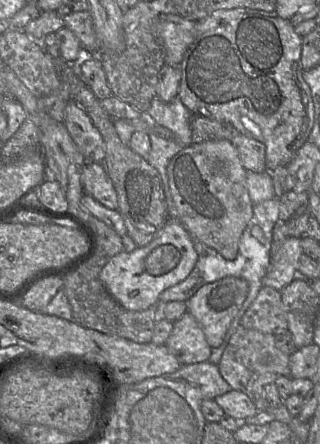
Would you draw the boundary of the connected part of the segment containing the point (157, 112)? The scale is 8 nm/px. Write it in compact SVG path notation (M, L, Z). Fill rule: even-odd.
M156 96L151 101L146 114L152 121L171 130L174 134L174 140L182 148L192 144L190 123L193 114L181 102L179 97L170 102L164 102Z

